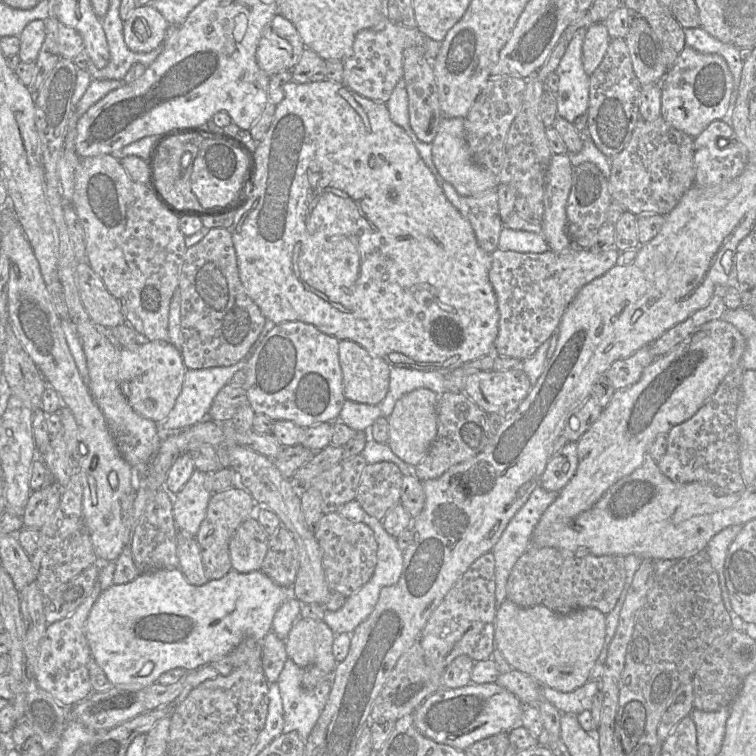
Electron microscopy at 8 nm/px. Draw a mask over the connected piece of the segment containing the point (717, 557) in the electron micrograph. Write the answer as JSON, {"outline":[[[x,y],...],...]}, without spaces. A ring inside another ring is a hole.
{"outline":[[[732,525],[726,527],[713,536],[705,548],[710,556],[711,564],[718,574],[720,587],[727,607],[731,611],[735,610],[732,607],[729,592],[726,586],[724,566],[729,547],[739,534],[741,528],[741,525]]]}

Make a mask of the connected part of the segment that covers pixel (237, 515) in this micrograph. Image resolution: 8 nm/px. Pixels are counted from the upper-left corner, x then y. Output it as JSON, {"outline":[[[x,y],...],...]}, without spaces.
{"outline":[[[229,488],[212,494],[206,516],[195,536],[206,574],[210,580],[220,579],[232,569],[229,553],[230,540],[242,522],[254,517],[257,509],[258,505],[245,489]]]}

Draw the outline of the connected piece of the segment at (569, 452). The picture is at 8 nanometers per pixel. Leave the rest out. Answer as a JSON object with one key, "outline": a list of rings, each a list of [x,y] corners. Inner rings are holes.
{"outline":[[[568,442],[555,456],[549,458],[540,477],[539,486],[548,491],[559,492],[573,477],[577,465],[577,444]]]}

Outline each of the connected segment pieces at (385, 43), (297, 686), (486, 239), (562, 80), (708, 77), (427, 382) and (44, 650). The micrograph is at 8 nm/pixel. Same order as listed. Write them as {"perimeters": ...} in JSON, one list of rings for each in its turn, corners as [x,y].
{"perimeters":[[[[383,17],[376,25],[361,30],[355,37],[352,54],[343,60],[343,82],[363,97],[386,103],[403,78],[403,51],[411,46],[421,50],[427,37],[417,27],[407,27]]],[[[287,658],[277,683],[283,702],[282,733],[296,731],[306,740],[323,711],[331,691],[331,678],[312,690],[302,687],[302,667]]],[[[439,181],[448,201],[469,222],[479,248],[491,254],[498,248],[503,222],[496,190],[474,196],[462,196],[446,181]]],[[[586,30],[576,31],[555,70],[559,76],[557,114],[570,123],[587,114],[589,107],[590,76],[586,74],[582,60]]],[[[686,46],[681,51],[672,68],[668,70],[661,83],[661,117],[687,135],[696,138],[707,126],[715,121],[722,120],[728,107],[733,87],[733,77],[725,59],[718,54],[704,54]]],[[[391,367],[388,392],[378,405],[382,416],[388,418],[393,412],[397,400],[420,388],[427,388],[437,395],[442,395],[447,391],[446,374],[439,371]]],[[[96,581],[91,593],[74,612],[62,620],[48,624],[40,644],[36,681],[65,707],[78,704],[93,693],[89,677],[89,661],[92,656],[85,634],[85,624],[101,592],[100,584]]]]}

